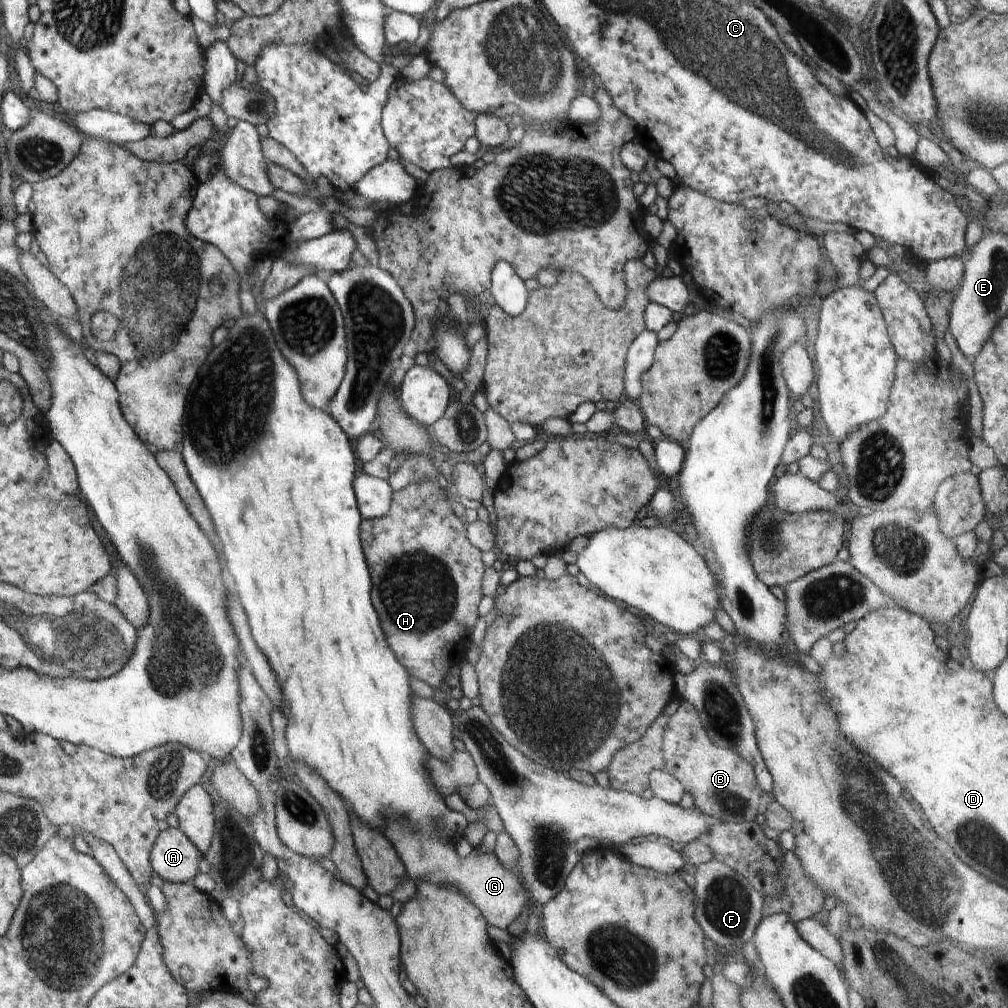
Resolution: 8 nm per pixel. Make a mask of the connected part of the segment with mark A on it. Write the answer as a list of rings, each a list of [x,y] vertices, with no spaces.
[[[168,827],[159,831],[150,853],[155,874],[164,881],[182,884],[199,873],[198,862],[203,856],[182,830]]]

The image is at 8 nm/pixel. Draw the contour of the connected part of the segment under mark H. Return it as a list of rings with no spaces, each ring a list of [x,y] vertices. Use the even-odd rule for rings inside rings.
[[[438,479],[393,490],[391,496],[392,504],[386,516],[364,518],[360,522],[362,550],[372,578],[372,602],[398,662],[406,664],[404,668],[410,676],[435,688],[446,678],[450,668],[464,660],[473,643],[471,634],[479,617],[478,603],[483,595],[480,587],[485,569],[482,552],[468,540],[467,524],[452,512]]]

